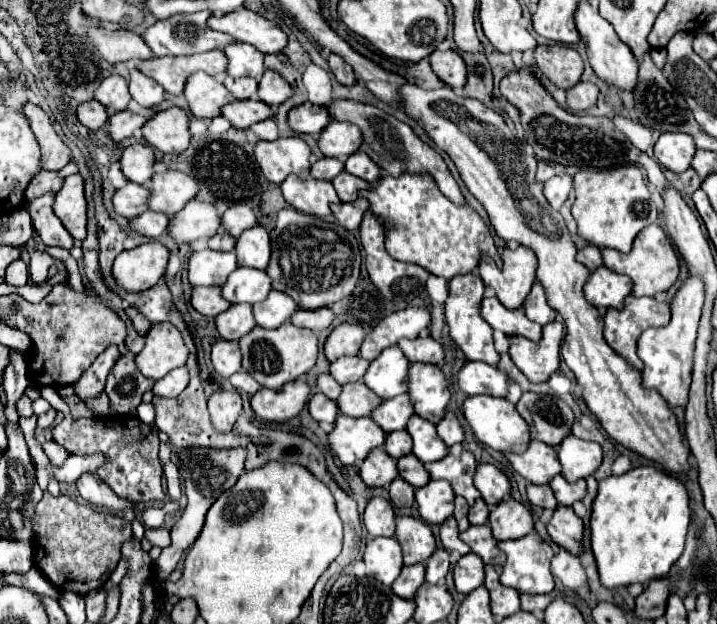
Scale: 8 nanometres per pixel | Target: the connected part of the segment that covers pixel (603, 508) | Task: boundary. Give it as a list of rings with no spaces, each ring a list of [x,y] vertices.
[[[636,467],[624,475],[610,475],[600,481],[598,495],[592,503],[590,515],[590,543],[600,575],[600,583],[606,589],[628,587],[632,583],[650,583],[664,577],[676,559],[684,551],[690,525],[690,505],[686,487],[672,475],[656,467]]]

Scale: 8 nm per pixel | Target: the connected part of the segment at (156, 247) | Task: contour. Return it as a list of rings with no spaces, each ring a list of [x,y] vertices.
[[[158,241],[122,251],[112,265],[114,281],[128,293],[146,291],[154,287],[164,275],[168,255],[168,249]]]

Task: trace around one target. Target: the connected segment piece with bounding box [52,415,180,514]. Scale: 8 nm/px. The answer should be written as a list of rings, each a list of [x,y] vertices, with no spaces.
[[[110,415],[110,417],[90,417],[74,419],[64,417],[60,425],[52,429],[52,439],[62,445],[70,455],[96,455],[102,453],[106,463],[94,471],[116,495],[132,503],[164,502],[165,514],[180,510],[164,493],[161,486],[162,465],[158,461],[158,427],[156,423],[146,425],[136,415]]]

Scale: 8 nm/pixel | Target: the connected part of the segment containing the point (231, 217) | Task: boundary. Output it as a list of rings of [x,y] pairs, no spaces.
[[[238,203],[238,205],[232,205],[230,209],[226,209],[226,213],[222,215],[222,229],[226,235],[232,235],[232,237],[238,237],[244,229],[256,225],[256,215],[254,211],[244,205],[244,203]]]

